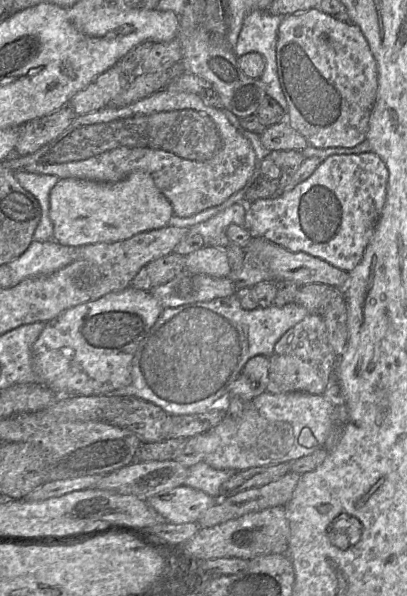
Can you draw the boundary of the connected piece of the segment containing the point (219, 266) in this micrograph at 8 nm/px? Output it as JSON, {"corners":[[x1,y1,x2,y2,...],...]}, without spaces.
{"corners":[[204,246,187,255,185,268,213,277,227,277,232,271,227,254,214,246]]}

